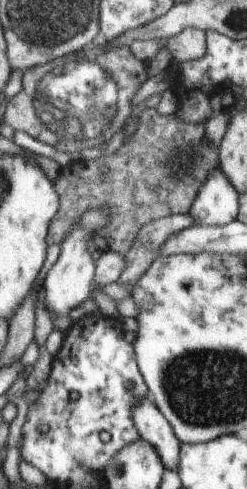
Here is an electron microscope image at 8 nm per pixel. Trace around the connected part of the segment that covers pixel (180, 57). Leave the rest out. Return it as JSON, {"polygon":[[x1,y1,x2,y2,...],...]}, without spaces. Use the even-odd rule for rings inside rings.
{"polygon":[[185,27,166,41,165,47,180,63,202,57,207,48,205,31,197,27]]}

